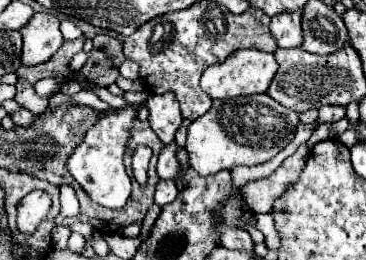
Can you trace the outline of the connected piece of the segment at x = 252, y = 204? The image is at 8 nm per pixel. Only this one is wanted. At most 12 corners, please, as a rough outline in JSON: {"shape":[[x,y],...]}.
{"shape":[[302,143],[270,177],[240,187],[254,213],[268,213],[284,187],[304,169],[310,147]]}

